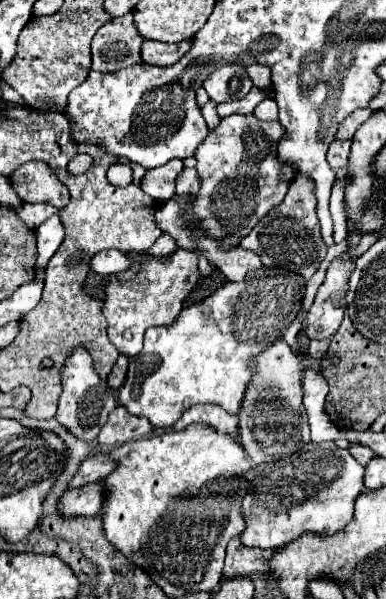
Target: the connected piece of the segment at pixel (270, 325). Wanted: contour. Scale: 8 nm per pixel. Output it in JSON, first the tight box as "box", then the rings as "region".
{"box":[118,268,304,428],"region":[[[260,268],[244,282],[226,282],[200,304],[184,308],[176,324],[168,328],[148,328],[142,352],[130,358],[128,380],[120,388],[118,400],[130,414],[148,418],[154,428],[172,428],[176,420],[196,404],[218,404],[226,412],[238,414],[248,376],[252,376],[248,368],[252,356],[282,338],[288,320],[302,308],[302,298],[304,292],[288,292],[288,276],[278,268]]]}

